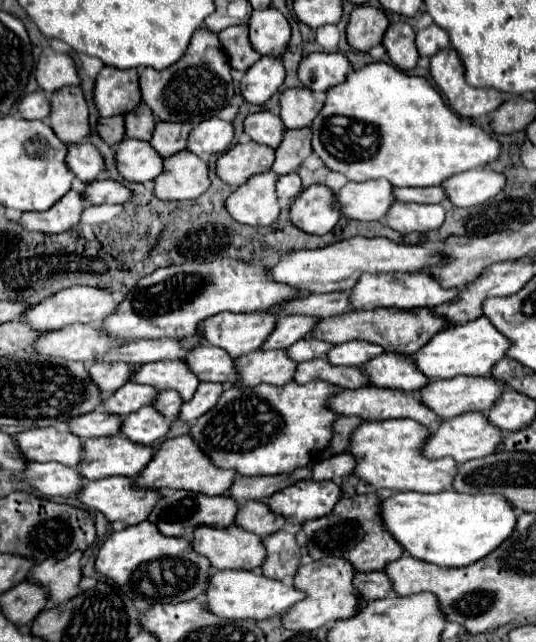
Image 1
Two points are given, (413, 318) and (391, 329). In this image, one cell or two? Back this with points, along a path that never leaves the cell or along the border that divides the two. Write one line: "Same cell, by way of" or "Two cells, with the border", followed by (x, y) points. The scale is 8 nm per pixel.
Same cell, by way of (401, 322)

